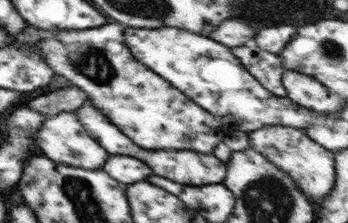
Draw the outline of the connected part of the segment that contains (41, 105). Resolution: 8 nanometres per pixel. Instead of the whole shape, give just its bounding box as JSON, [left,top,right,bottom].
[27,87,87,115]

